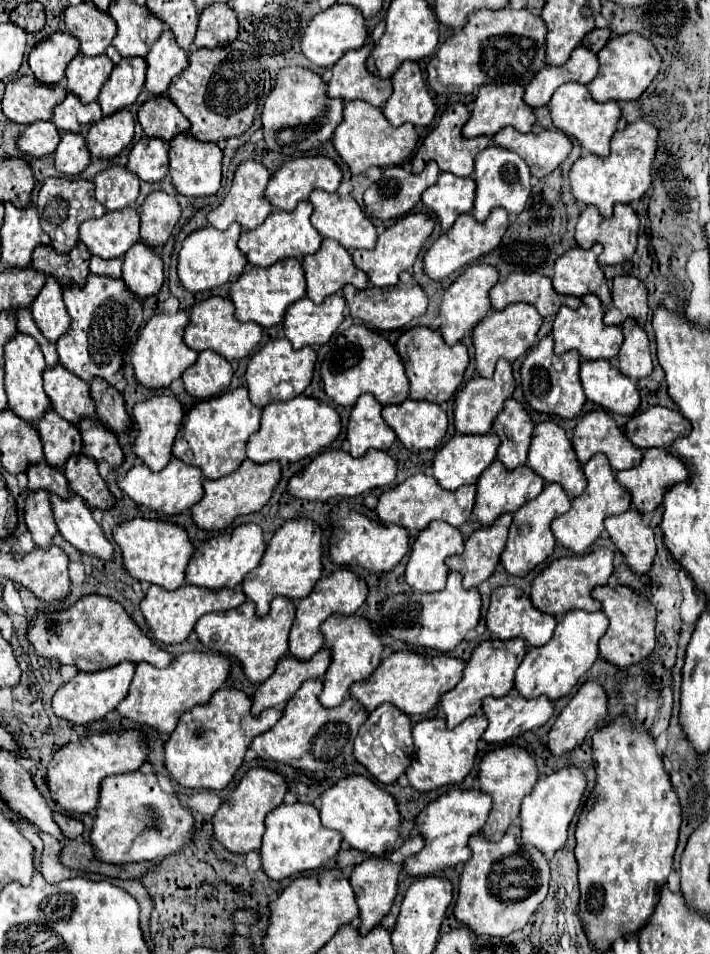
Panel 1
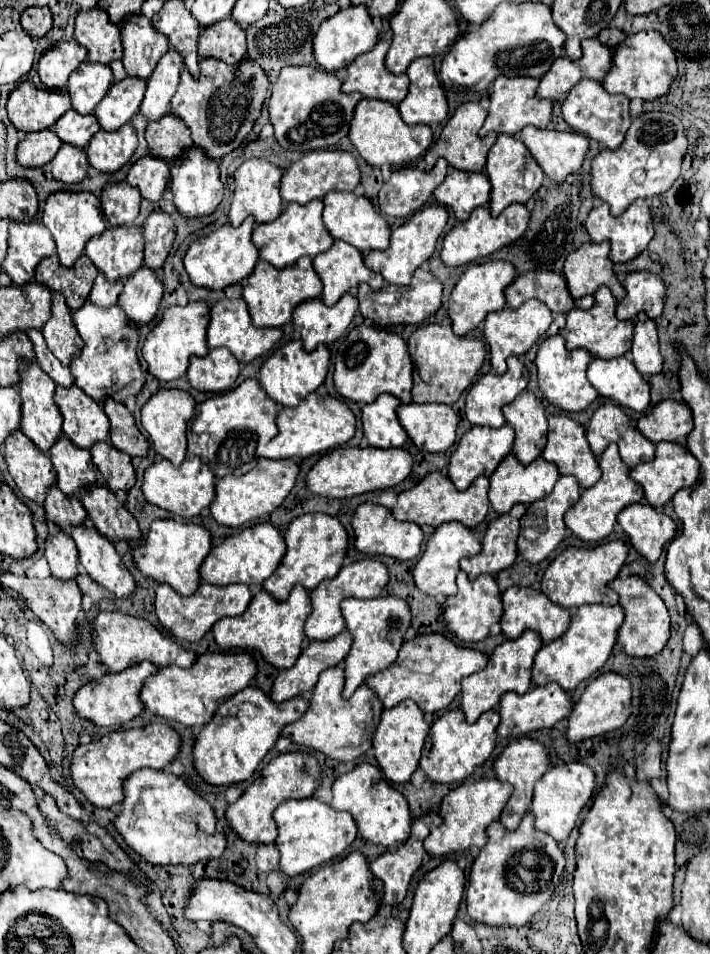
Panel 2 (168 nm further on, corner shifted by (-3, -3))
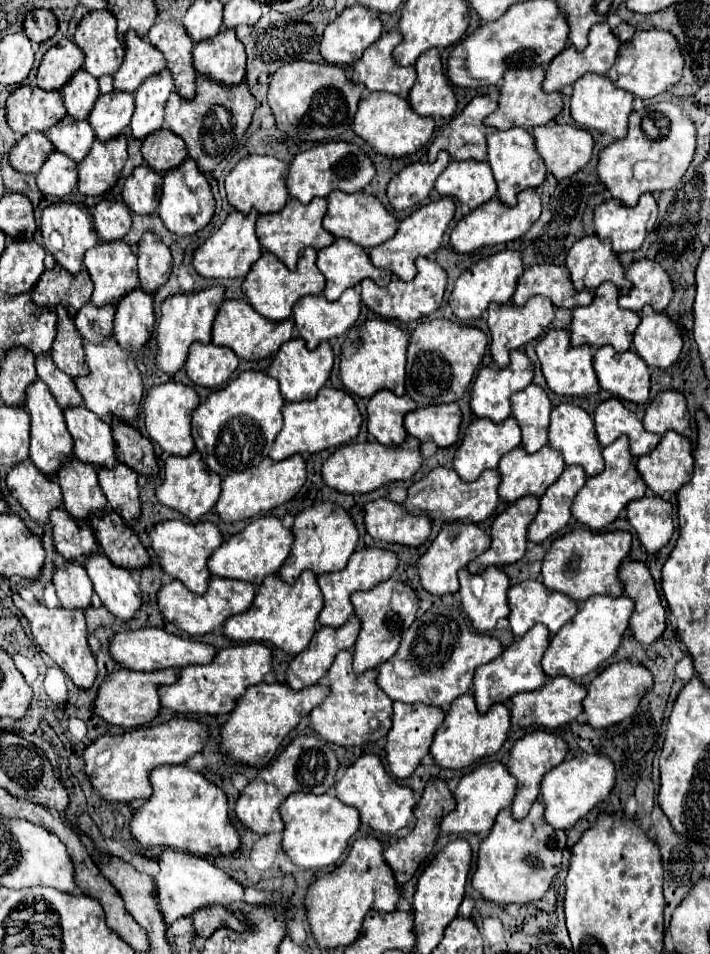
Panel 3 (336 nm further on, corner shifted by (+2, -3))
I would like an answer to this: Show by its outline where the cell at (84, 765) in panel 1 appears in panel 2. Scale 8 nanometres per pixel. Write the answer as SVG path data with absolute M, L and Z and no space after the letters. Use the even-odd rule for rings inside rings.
M151 723L141 729L119 729L103 735L97 741L91 741L89 745L79 745L73 751L71 763L69 763L69 773L73 785L89 799L99 809L109 809L117 803L123 801L123 781L127 775L131 775L137 769L151 767L151 769L161 769L167 763L171 763L177 755L179 749L179 735L163 723Z

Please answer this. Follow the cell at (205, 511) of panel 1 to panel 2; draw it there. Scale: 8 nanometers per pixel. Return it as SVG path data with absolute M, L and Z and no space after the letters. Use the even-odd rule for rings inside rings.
M259 459L257 467L241 477L223 477L217 481L215 487L215 499L211 503L211 517L225 527L241 527L247 521L261 519L269 515L273 509L277 509L287 493L293 489L297 479L299 467L293 459Z

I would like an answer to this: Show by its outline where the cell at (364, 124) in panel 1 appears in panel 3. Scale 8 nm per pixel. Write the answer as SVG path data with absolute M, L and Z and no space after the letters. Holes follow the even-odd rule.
M368 93L358 103L358 111L352 127L354 133L360 135L366 143L370 143L378 153L386 157L402 157L422 149L430 141L436 123L432 117L416 115L414 109L410 107L408 97L400 97L392 93Z

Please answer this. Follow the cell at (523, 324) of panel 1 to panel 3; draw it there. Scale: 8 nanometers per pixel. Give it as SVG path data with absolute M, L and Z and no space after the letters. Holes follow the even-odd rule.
M532 297L532 299L528 299L528 303L524 307L492 303L488 307L488 327L490 327L490 335L492 335L490 353L492 353L494 361L498 363L498 367L506 367L510 363L508 353L512 349L518 349L518 347L526 345L528 341L540 337L548 329L552 319L554 319L554 305L546 297Z

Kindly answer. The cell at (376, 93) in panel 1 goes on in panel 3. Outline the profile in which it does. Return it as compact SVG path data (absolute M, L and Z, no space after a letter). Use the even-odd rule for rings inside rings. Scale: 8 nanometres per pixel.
M384 33L378 43L372 43L362 59L354 63L352 81L366 85L368 91L408 95L416 81L416 69L412 65L402 67L394 61L392 51L398 43L402 43L402 33Z

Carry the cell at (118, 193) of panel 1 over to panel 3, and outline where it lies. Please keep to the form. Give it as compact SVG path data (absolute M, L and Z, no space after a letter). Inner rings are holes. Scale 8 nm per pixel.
M102 201L94 207L94 229L102 243L122 241L130 231L132 215L124 203L118 201Z

